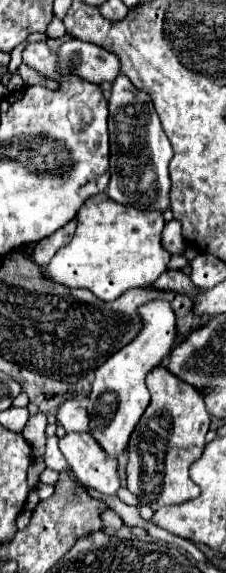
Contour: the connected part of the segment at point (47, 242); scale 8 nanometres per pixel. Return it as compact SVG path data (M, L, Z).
M71 220L69 224L65 224L63 228L59 228L57 232L53 232L51 236L43 238L43 240L35 246L35 250L31 252L33 260L35 260L39 266L47 266L49 260L55 256L55 252L57 252L61 246L65 246L65 244L71 242L73 232L75 232L75 220Z

